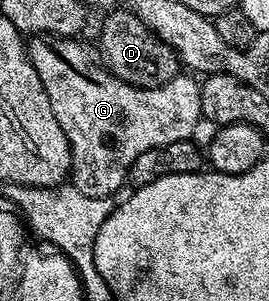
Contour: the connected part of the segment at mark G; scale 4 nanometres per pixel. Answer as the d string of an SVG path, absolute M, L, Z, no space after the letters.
M37 35L28 42L29 58L35 67L35 71L39 71L39 79L43 83L43 87L47 91L47 99L51 99L51 111L55 115L55 119L59 123L59 127L63 127L63 135L67 135L67 143L69 144L69 163L71 166L71 185L72 188L83 191L83 195L91 195L92 197L112 198L112 193L117 193L121 189L121 184L125 185L129 180L129 172L132 163L139 155L145 151L151 151L153 148L161 148L171 143L179 143L180 141L190 140L197 129L197 124L202 124L201 115L201 86L198 78L193 75L179 75L175 79L171 79L167 83L163 83L159 89L144 89L143 87L135 87L123 83L115 75L111 75L104 64L95 62L89 58L89 53L80 45L77 39L46 39L44 36Z

